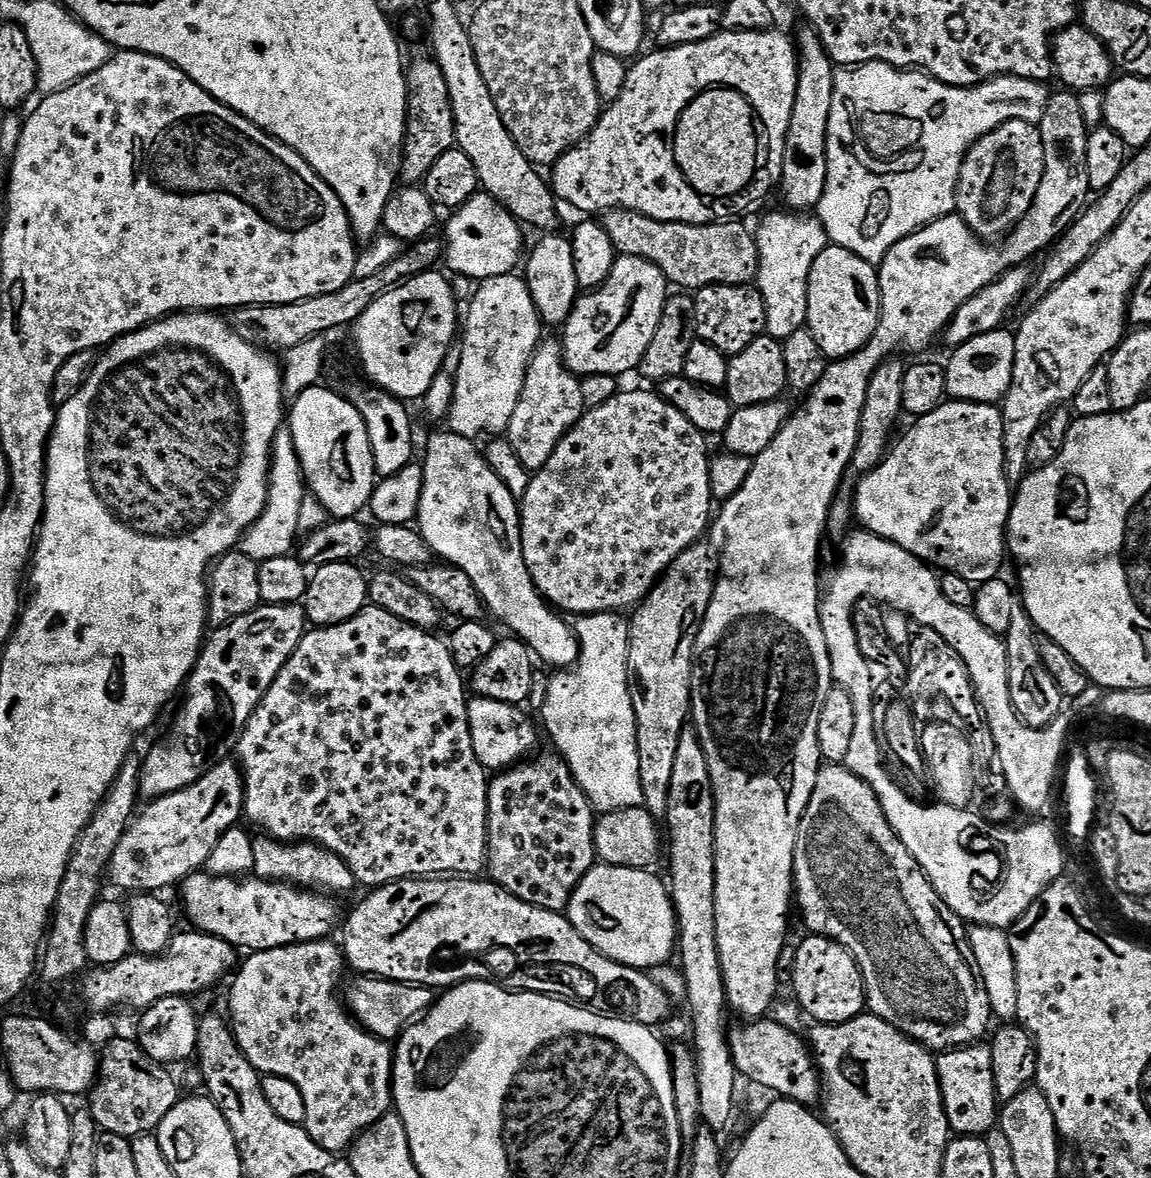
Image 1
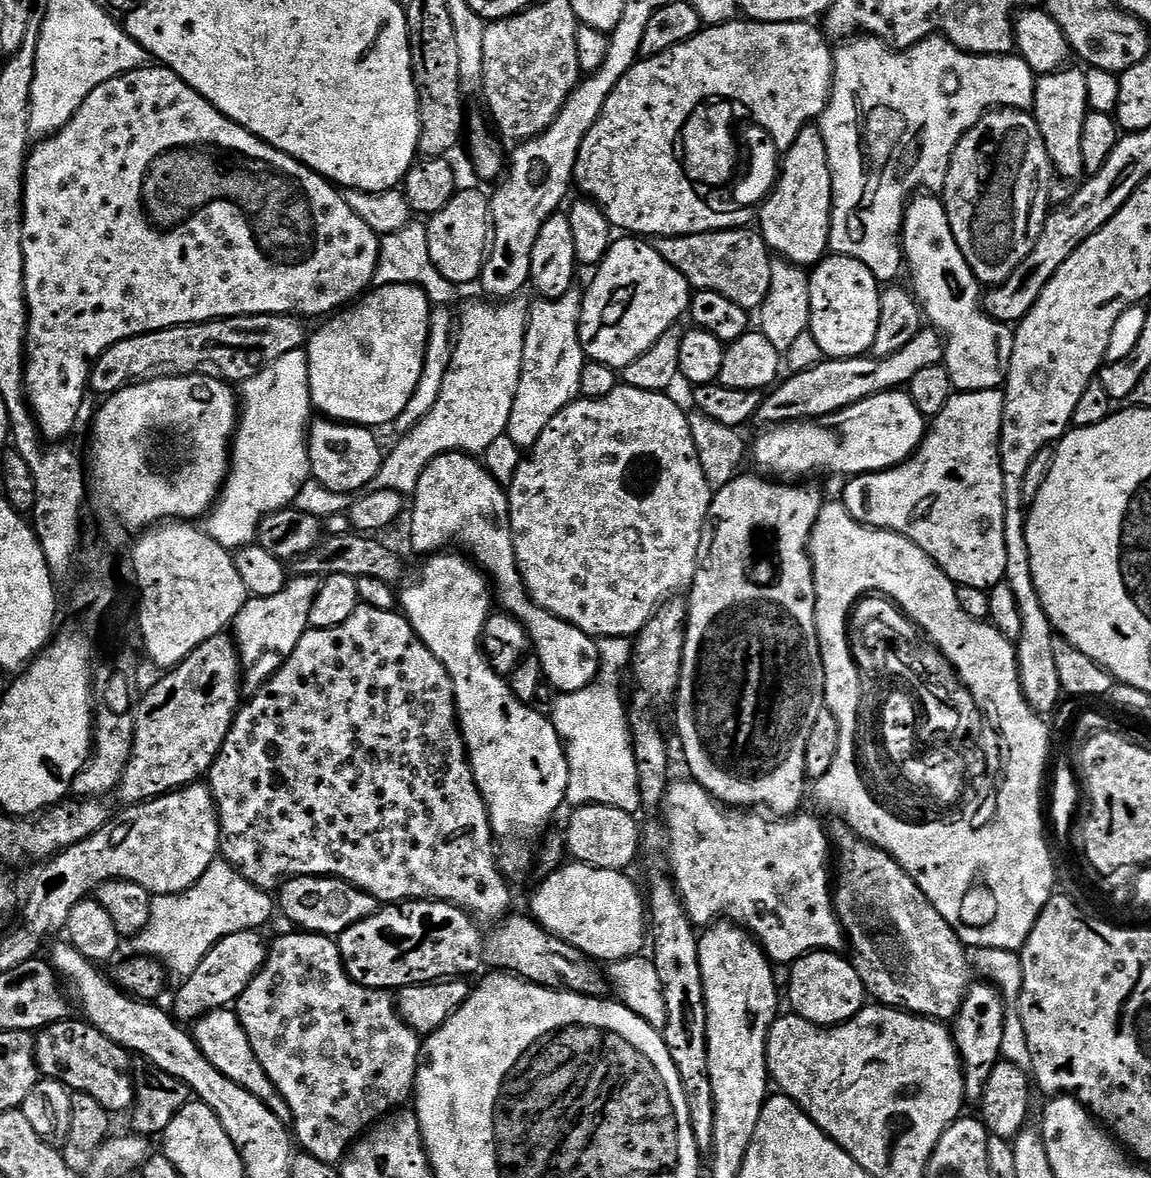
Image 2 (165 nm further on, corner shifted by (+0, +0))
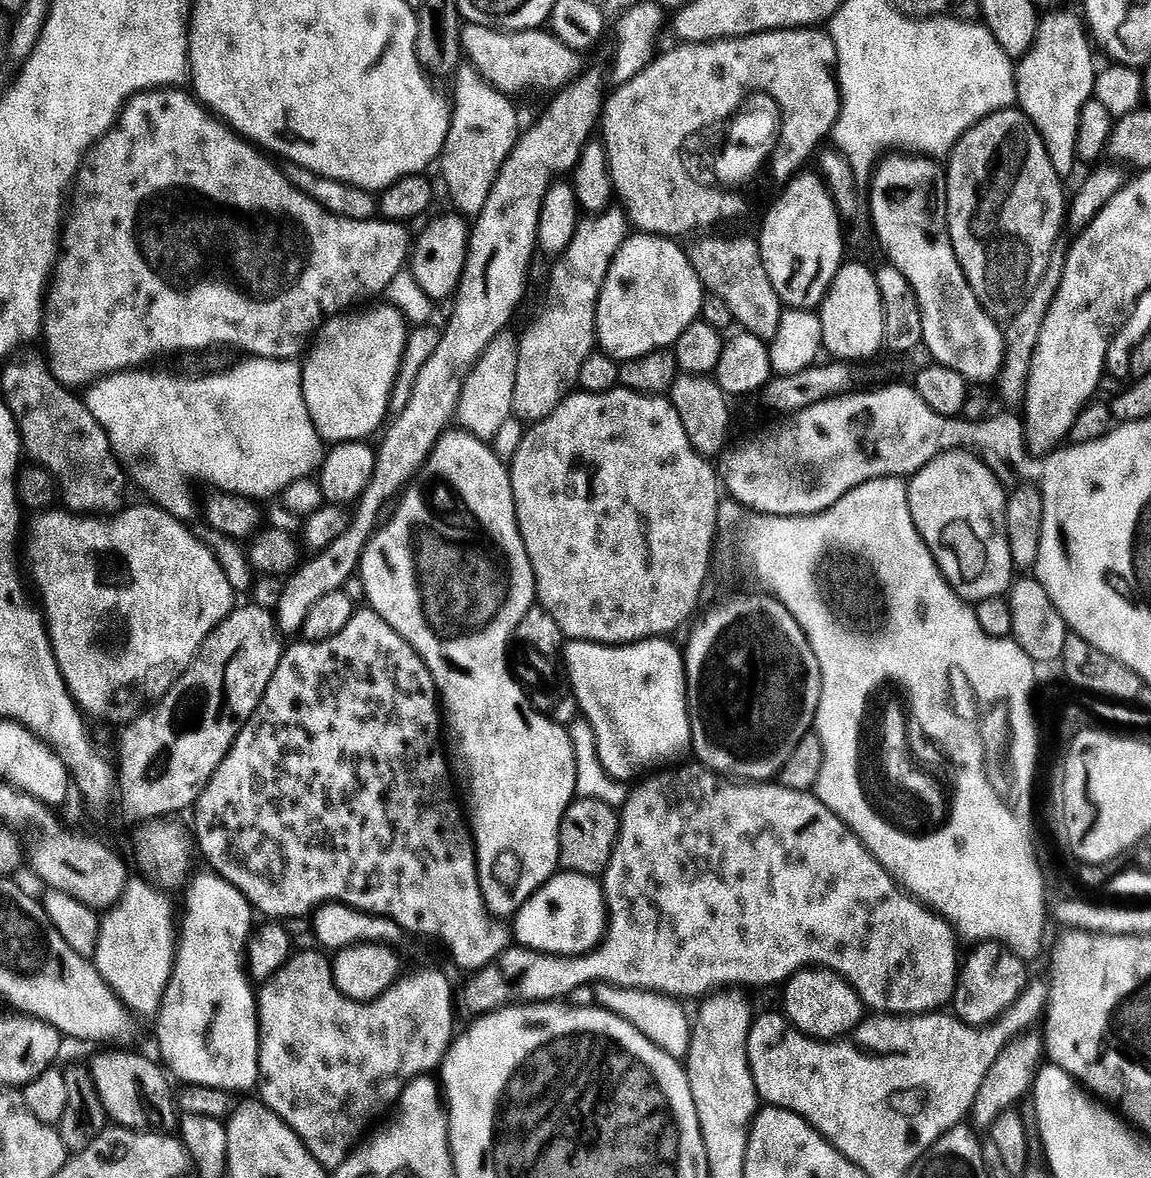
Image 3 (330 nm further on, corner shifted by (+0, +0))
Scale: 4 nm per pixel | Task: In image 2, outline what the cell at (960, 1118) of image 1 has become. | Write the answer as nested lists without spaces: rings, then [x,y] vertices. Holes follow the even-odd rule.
[[[989,982],[973,983],[968,989],[964,1004],[954,1021],[954,1039],[960,1051],[960,1062],[964,1065],[964,1094],[969,1101],[979,1101],[986,1090],[991,1074],[1002,1060],[1002,1032],[1004,1020],[1004,999],[1000,990]]]

